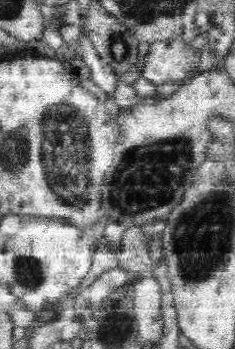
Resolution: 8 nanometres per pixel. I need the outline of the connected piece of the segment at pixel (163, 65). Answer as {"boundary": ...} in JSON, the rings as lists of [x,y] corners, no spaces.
{"boundary":[[[158,39],[149,45],[142,59],[139,77],[150,83],[186,83],[196,76],[201,50],[193,49],[186,39]]]}

